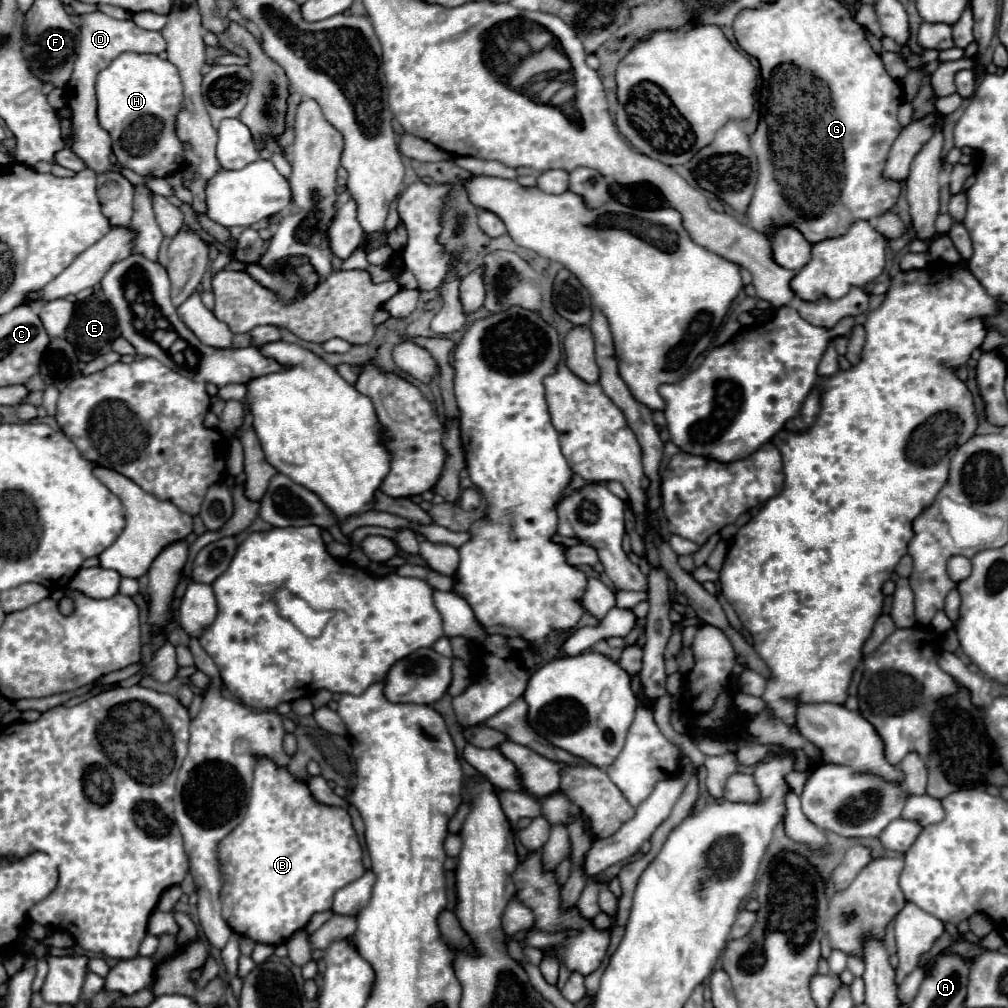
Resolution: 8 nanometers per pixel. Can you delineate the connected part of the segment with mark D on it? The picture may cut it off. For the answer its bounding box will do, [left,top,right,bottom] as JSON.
[64,11,166,173]

